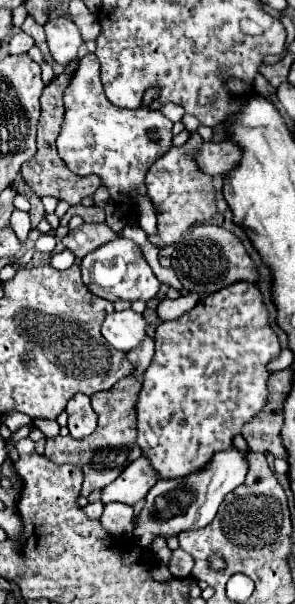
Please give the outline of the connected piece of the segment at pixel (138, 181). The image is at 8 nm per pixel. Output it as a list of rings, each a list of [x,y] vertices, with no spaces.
[[[94,54],[80,58],[64,92],[64,108],[64,124],[56,142],[58,156],[78,176],[96,174],[102,186],[108,188],[110,200],[120,216],[128,222],[134,220],[140,196],[148,196],[146,172],[172,148],[172,122],[162,112],[148,110],[146,106],[138,110],[114,106],[102,90],[100,66]]]

